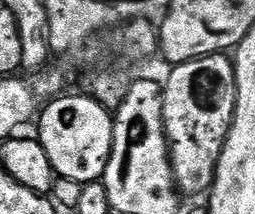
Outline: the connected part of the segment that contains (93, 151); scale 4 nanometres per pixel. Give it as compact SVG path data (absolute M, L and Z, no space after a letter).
M57 95L44 106L36 122L35 136L40 141L51 167L63 179L75 179L81 186L88 181L100 181L105 176L105 168L113 150L114 114L93 98L65 97Z

